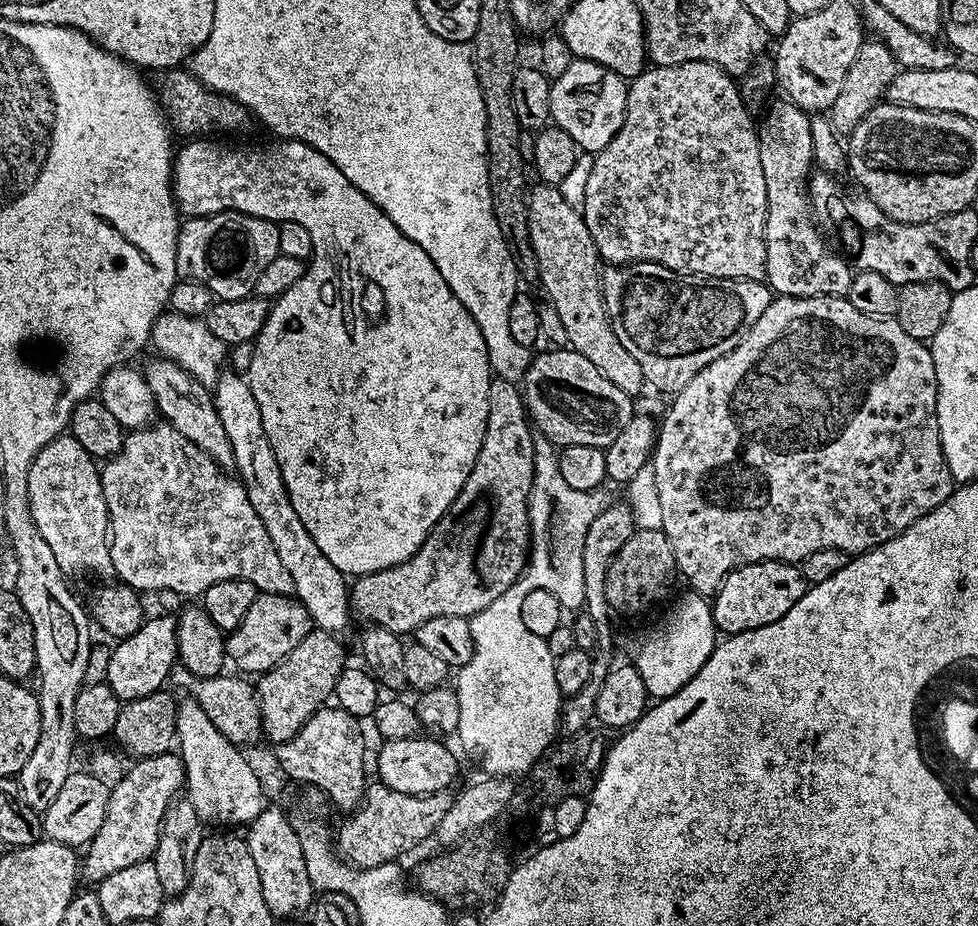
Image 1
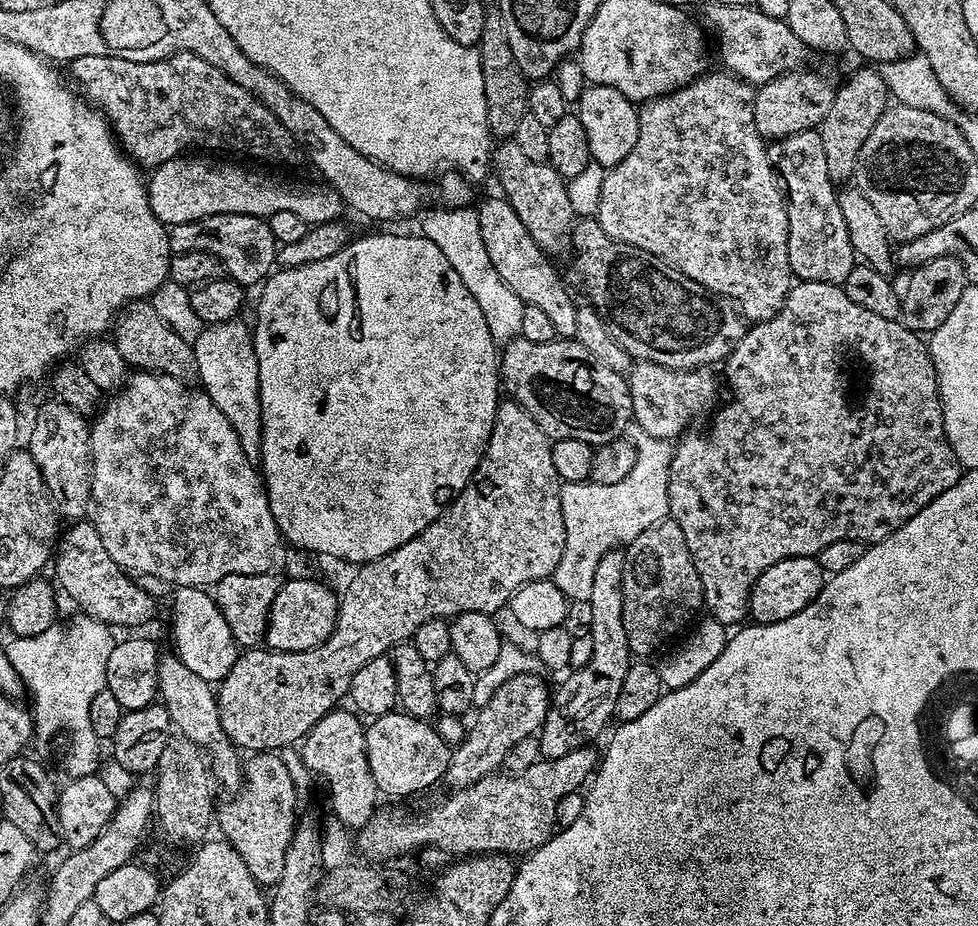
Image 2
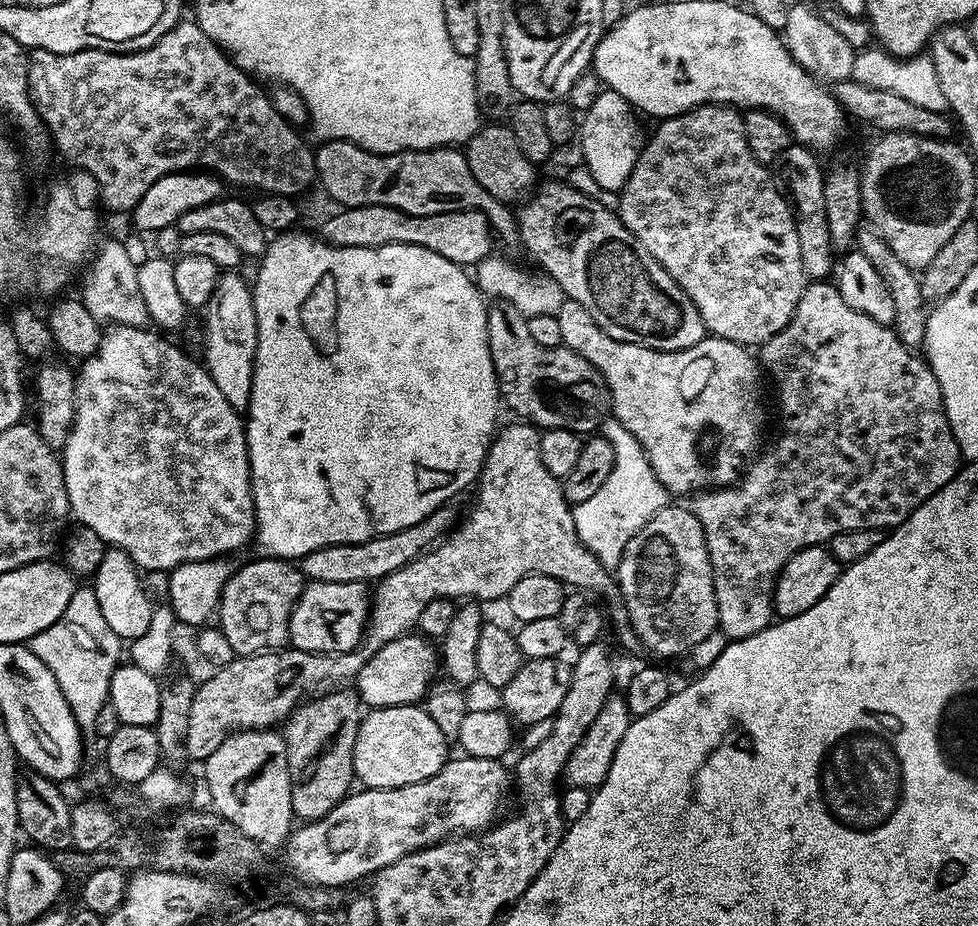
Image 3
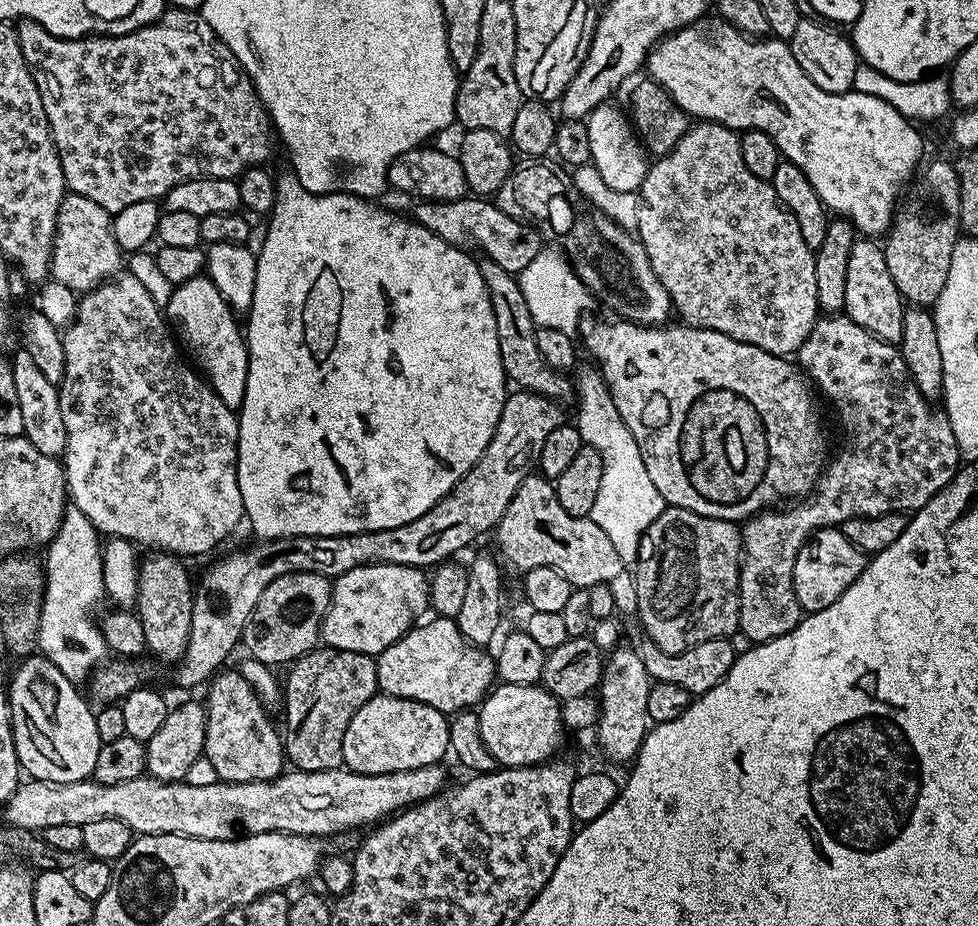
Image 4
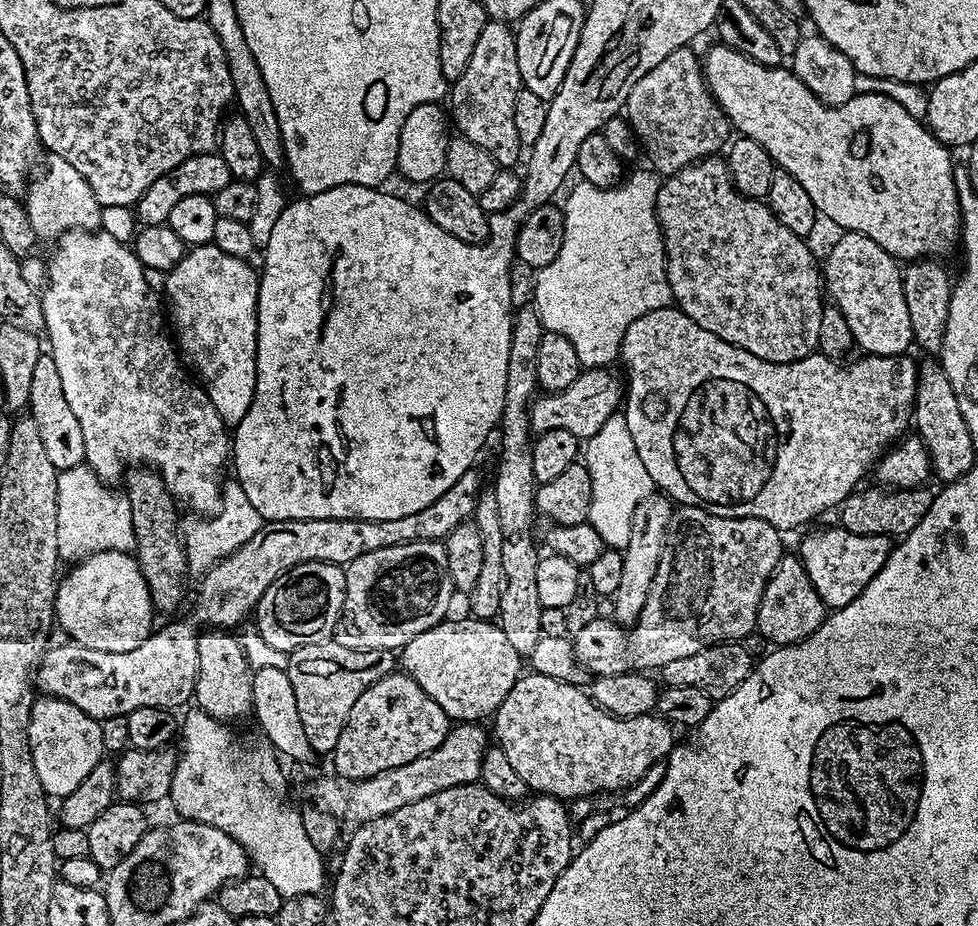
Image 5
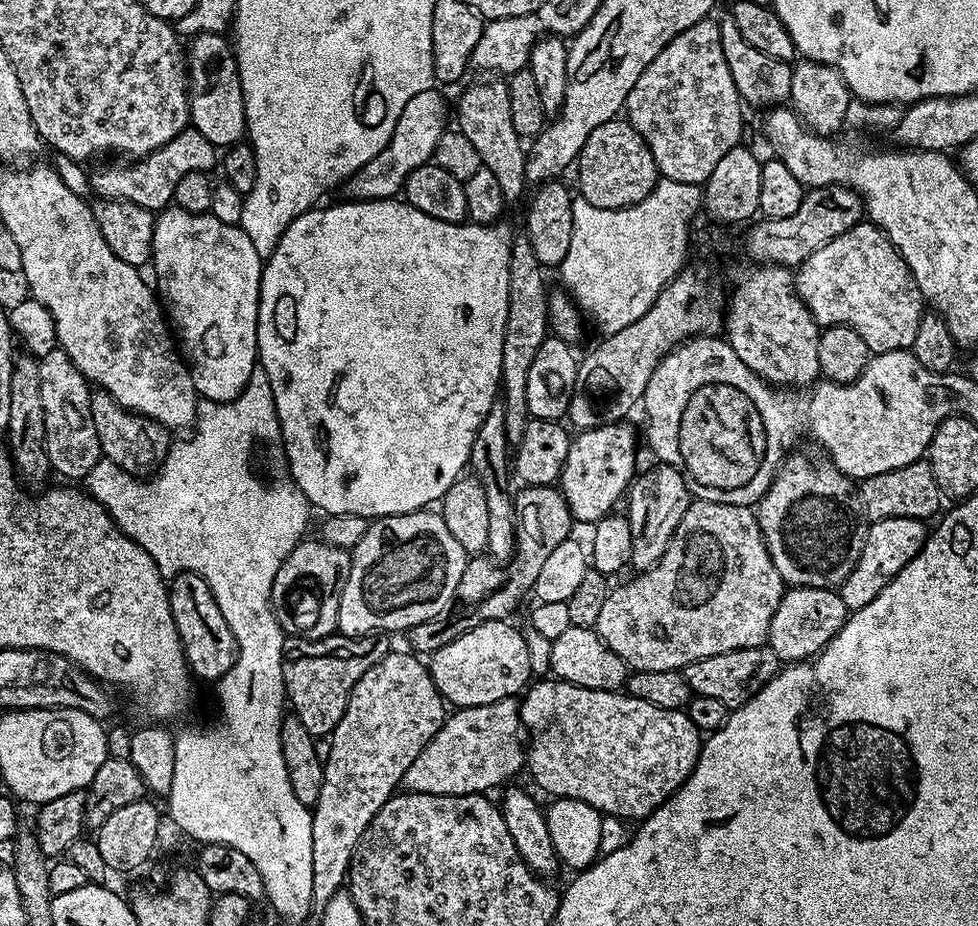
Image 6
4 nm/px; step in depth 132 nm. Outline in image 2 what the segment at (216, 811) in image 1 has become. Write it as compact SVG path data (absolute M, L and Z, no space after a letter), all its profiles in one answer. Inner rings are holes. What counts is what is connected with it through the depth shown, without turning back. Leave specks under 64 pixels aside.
M175 654L161 655L156 661L156 691L159 703L170 714L173 729L206 753L210 775L217 785L239 789L242 783L242 756L222 730L220 707L213 685L198 678ZM240 756L241 760L240 760Z

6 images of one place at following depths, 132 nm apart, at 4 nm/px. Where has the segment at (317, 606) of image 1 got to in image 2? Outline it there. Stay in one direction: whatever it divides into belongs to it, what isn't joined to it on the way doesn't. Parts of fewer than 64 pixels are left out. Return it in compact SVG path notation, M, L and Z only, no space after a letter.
M237 318L230 322L218 322L204 326L195 343L192 344L196 359L196 374L199 387L226 414L234 434L238 434L238 446L251 464L259 465L262 446L262 414L260 413L260 383L253 329Z

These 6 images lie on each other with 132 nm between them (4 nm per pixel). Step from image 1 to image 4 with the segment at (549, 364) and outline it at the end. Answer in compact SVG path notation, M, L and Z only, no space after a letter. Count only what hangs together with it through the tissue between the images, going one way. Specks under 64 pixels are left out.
M481 255L478 260L480 273L486 282L486 290L490 294L490 304L494 306L494 324L498 326L498 354L502 354L504 375L509 381L516 383L517 389L533 392L557 402L573 399L573 381L565 373L547 368L542 354L538 354L536 341L536 324L530 314L530 306L526 306L526 297L522 295L522 286L513 273L502 270L498 262L489 256Z

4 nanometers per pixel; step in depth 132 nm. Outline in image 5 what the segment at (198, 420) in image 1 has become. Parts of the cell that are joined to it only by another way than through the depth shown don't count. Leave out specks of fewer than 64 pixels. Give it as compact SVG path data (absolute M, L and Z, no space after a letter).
M49 155L47 159L44 173L36 181L33 179L26 188L28 217L30 226L34 226L37 241L56 242L64 232L99 229L102 209L94 198L94 190L90 190L86 178L82 178L82 174L78 174L78 170L74 170L74 166L66 162L66 158Z

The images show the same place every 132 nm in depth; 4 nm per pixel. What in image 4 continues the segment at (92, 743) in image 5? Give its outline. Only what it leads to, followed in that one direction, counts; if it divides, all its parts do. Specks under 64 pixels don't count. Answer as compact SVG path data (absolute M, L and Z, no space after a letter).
M39 654L23 657L19 661L20 664L16 668L16 673L10 676L8 680L8 707L12 709L12 741L16 743L16 756L20 759L20 767L31 779L45 780L46 782L58 782L59 784L69 784L70 782L78 782L79 780L87 780L91 777L94 770L94 762L98 762L98 750L101 742L98 738L98 726L96 725L96 712L93 705L79 692L77 685L70 679L66 678L66 674L62 674L62 670L58 670L58 666L54 666L54 662L50 662Z

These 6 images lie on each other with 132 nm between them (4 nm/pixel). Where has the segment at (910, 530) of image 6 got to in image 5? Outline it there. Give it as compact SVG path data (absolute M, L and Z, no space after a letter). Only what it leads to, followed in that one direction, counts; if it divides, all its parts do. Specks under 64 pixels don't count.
M820 528L812 532L800 544L798 555L804 563L806 574L818 590L818 598L822 598L825 609L835 610L854 602L866 586L886 566L886 558L890 558L894 547L893 537L878 534L850 534L844 528Z

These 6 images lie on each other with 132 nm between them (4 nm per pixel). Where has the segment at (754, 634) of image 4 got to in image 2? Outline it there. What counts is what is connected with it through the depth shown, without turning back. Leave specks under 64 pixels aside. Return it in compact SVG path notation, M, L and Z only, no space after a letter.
M809 280L793 283L778 314L769 320L753 323L728 355L723 368L728 375L728 384L732 387L732 397L717 410L708 432L688 430L679 437L672 449L668 472L668 516L676 523L678 530L682 530L686 538L686 550L690 550L690 558L694 558L694 570L698 570L698 578L702 578L707 615L720 624L739 625L739 620L748 616L750 590L754 582L758 582L758 578L770 570L770 566L774 566L774 562L782 562L791 556L816 556L822 546L830 546L830 542L839 540L862 540L874 545L914 518L914 514L938 498L938 494L950 490L950 486L954 486L954 482L958 482L962 475L962 465L944 429L940 383L927 343L905 324L901 324L899 319L891 320L870 314L870 310L850 302L841 285Z

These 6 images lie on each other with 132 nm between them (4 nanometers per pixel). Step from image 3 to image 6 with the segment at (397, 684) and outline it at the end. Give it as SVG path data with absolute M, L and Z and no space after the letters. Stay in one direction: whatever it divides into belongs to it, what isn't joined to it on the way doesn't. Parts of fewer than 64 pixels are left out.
M491 620L474 626L454 642L431 653L427 661L434 686L456 708L486 706L507 696L519 697L533 679L524 633L508 620Z

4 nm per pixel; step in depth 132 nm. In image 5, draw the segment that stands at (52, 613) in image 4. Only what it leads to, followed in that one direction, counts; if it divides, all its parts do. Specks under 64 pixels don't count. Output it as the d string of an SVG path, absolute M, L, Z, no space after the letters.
M87 464L57 471L58 478L58 546L60 558L72 562L93 552L118 550L132 552L136 535L132 525L132 511L127 495L115 492L94 474Z

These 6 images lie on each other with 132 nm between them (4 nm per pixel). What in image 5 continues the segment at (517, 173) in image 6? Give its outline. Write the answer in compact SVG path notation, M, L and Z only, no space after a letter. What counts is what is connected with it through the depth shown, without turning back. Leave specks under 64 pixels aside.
M489 19L462 78L451 85L450 120L459 135L474 142L474 146L482 146L504 170L515 169L522 160L522 145L514 126L514 98L518 98L521 87L516 33L507 23Z

